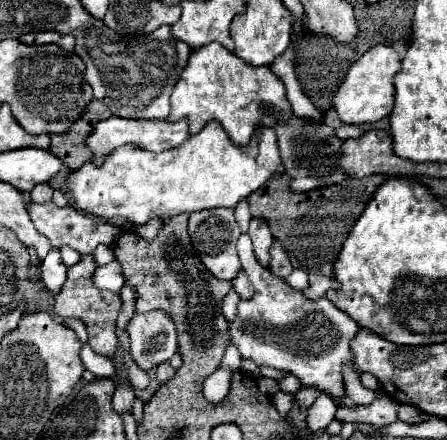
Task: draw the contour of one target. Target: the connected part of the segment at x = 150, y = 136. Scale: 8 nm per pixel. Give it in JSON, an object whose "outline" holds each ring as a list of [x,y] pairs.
{"outline":[[[109,117],[105,121],[99,121],[93,131],[87,135],[87,147],[91,149],[93,157],[91,163],[95,163],[97,167],[121,145],[135,145],[139,149],[147,149],[153,153],[161,153],[173,147],[179,147],[185,139],[189,137],[187,133],[187,119],[181,119],[177,123],[169,123],[169,121],[135,121],[135,119],[121,119],[121,117]]]}

